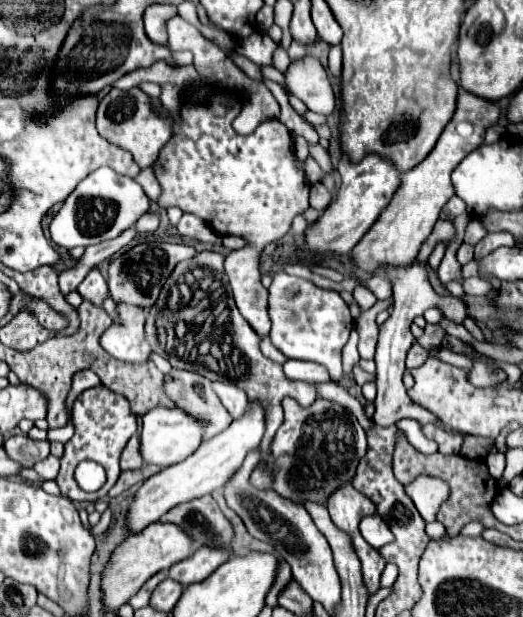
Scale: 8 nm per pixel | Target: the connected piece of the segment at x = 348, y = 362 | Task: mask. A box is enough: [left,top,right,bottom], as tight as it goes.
[342,331,360,376]

